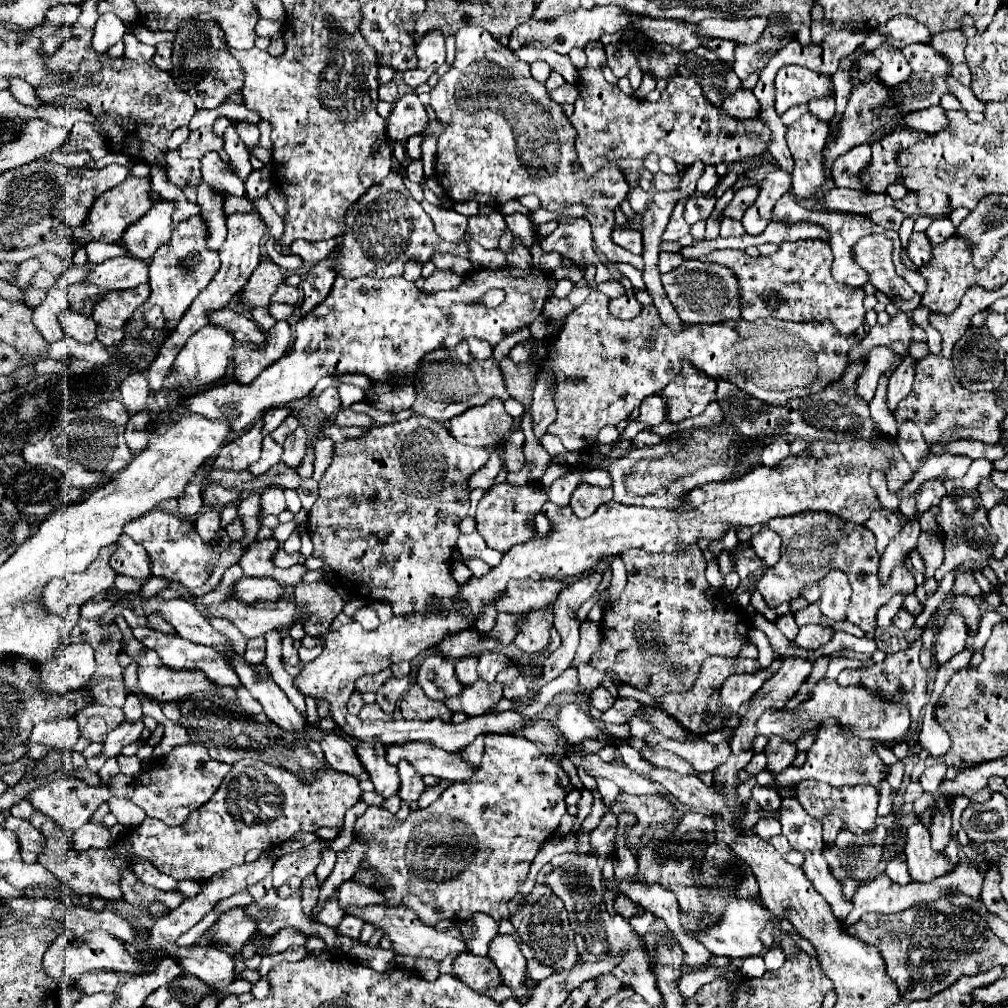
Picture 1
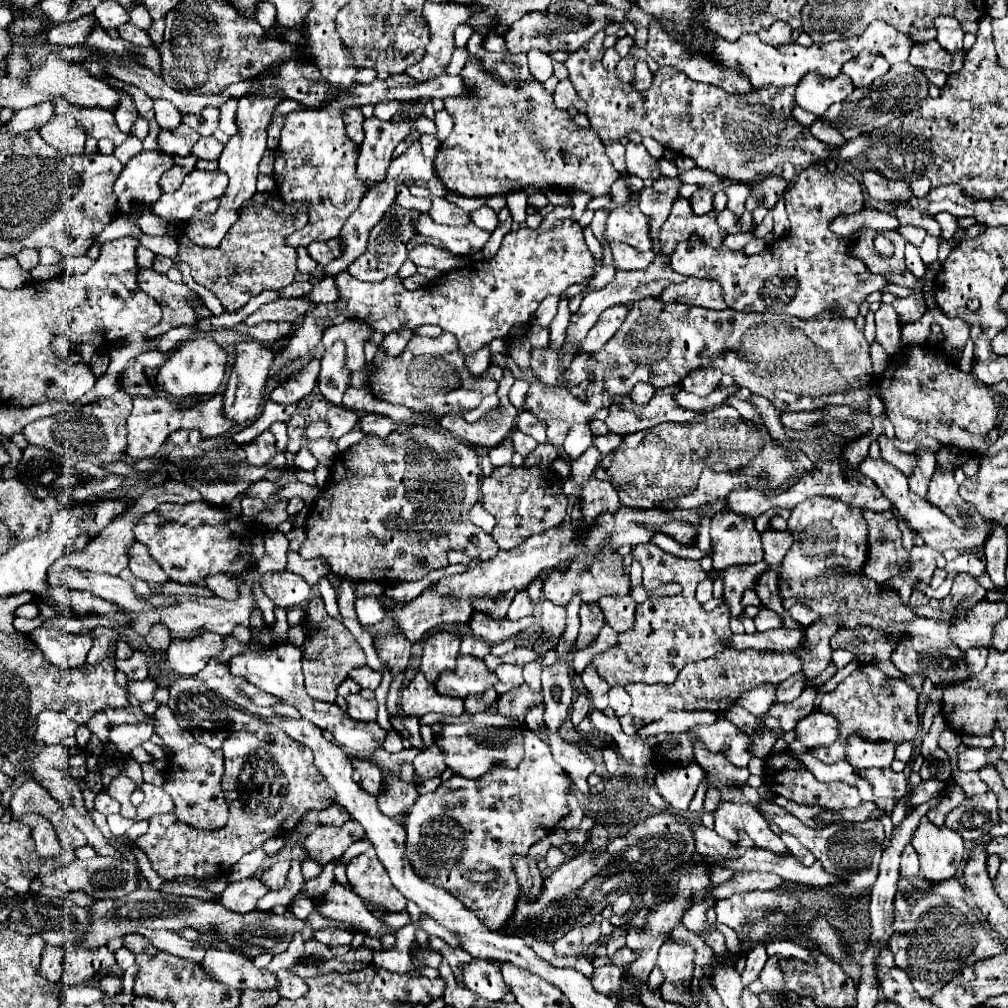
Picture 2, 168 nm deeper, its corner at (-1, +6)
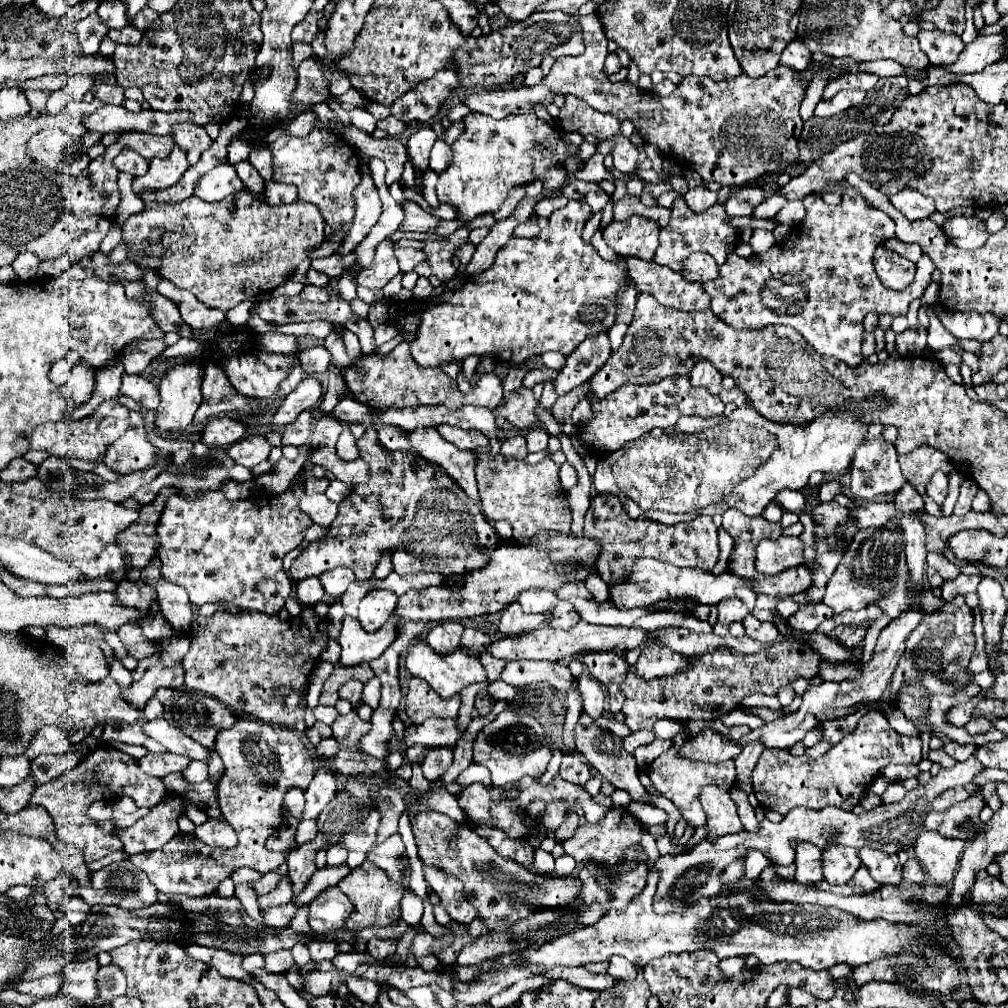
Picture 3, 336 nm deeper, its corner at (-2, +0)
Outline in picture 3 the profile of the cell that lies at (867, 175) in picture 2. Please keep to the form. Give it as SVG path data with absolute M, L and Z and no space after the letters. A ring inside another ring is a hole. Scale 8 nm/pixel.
M905 189L897 195L891 197L891 203L895 209L899 209L907 219L915 221L915 219L927 219L929 215L935 213L935 203L933 199L913 191L913 189Z

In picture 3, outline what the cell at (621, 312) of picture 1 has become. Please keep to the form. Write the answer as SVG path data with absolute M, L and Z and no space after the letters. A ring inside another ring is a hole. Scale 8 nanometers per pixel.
M599 333L595 337L585 339L575 347L575 351L567 357L565 367L559 371L555 379L555 393L557 397L569 393L571 389L579 387L581 383L589 381L609 359L609 337L607 333Z

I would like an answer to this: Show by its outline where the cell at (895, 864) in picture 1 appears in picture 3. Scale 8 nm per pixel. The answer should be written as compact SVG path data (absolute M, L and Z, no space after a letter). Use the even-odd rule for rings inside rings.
M909 859L903 865L903 879L909 879L913 883L923 883L923 869L917 859Z

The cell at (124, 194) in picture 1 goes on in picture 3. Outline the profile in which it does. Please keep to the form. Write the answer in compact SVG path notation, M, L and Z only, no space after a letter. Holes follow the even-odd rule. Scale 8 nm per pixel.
M173 147L169 159L161 161L161 159L153 159L149 171L143 177L137 177L133 181L133 189L135 193L141 193L145 187L151 189L167 189L171 185L175 185L183 173L189 169L189 161L187 155L181 151L181 147Z

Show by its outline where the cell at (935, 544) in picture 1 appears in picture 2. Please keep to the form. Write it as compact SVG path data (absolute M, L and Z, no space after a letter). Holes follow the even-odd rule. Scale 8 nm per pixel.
M866 457L866 459L860 463L860 471L862 471L866 477L870 477L872 481L876 481L876 485L878 485L878 489L884 493L884 497L892 501L894 511L908 523L908 527L910 527L914 533L918 533L918 535L924 539L926 545L930 545L930 547L934 547L934 549L940 549L940 551L950 549L950 547L962 549L962 547L980 547L980 545L984 545L984 541L986 541L986 537L988 537L988 527L976 527L976 529L956 527L956 525L952 523L952 519L946 517L938 507L934 507L934 505L930 505L928 501L916 497L916 495L910 491L910 487L908 487L906 475L900 473L900 471L898 471L896 467L892 467L890 463L886 463L886 461L882 461L882 459L870 459L870 457Z

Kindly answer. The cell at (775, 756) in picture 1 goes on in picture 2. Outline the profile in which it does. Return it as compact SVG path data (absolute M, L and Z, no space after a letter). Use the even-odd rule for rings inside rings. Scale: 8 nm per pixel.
M812 711L808 717L796 723L794 733L796 733L796 739L808 749L818 747L818 745L830 745L836 739L838 723L832 715Z

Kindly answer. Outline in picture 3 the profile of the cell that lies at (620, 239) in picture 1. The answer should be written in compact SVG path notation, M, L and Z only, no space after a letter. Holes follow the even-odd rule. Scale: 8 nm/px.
M633 215L627 221L613 221L605 227L607 245L621 257L637 257L651 261L659 245L659 223L643 215Z

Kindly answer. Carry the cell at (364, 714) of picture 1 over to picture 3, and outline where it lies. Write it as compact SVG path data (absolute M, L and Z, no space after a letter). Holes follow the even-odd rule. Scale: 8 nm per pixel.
M353 709L351 713L347 715L341 715L337 719L337 725L333 725L333 731L335 731L335 739L341 743L341 745L347 745L347 747L355 747L357 741L361 739L361 735L365 735L369 731L371 723L369 721L363 721L357 711Z

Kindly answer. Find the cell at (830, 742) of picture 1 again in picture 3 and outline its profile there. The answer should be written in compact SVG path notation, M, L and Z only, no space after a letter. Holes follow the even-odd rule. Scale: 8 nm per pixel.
M895 783L895 785L889 785L887 791L885 791L885 803L891 803L891 801L897 801L897 799L903 799L905 797L905 789L901 783Z

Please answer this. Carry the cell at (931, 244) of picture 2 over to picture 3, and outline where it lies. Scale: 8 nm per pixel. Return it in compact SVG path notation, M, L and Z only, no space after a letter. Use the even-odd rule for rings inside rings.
M845 187L845 195L841 205L827 205L817 195L807 195L803 199L806 210L805 220L797 225L795 237L785 243L777 243L763 255L755 255L751 259L743 259L739 255L729 255L725 265L721 265L721 277L715 281L705 281L705 293L711 297L711 311L725 321L733 329L761 329L767 325L791 325L797 329L805 341L821 355L835 357L849 367L857 367L865 361L861 353L863 343L863 319L867 313L887 313L891 317L907 315L907 307L913 299L921 297L927 285L931 283L931 275L935 271L933 261L922 255L916 263L915 281L903 291L891 291L881 285L873 267L873 253L881 241L895 237L895 224L889 215L871 207L857 189ZM789 283L801 283L801 297L783 297L781 287Z

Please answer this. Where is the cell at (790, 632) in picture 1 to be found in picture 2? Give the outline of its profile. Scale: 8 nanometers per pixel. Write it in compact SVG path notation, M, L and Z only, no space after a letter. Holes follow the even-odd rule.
M762 607L760 613L754 617L754 625L756 625L758 631L768 631L768 629L774 629L774 627L784 627L784 621L776 611Z

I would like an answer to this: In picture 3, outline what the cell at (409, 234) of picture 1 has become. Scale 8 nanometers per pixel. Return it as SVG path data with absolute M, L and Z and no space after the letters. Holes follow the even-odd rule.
M381 241L377 245L373 263L359 273L357 285L369 287L369 289L381 289L399 273L399 263L393 255L393 247L395 245L391 241Z

